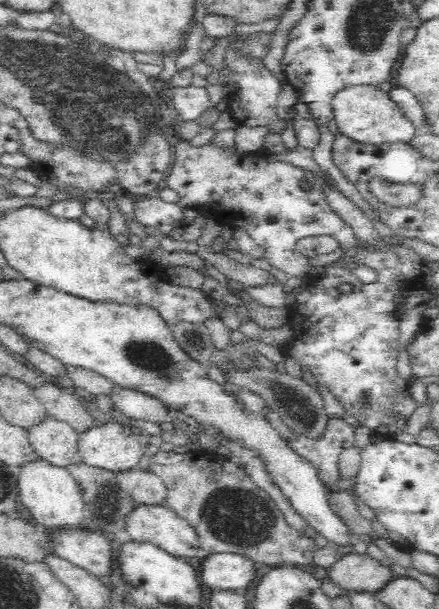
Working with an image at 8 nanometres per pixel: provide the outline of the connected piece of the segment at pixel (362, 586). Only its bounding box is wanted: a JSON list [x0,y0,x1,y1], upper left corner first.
[329,554,392,592]

